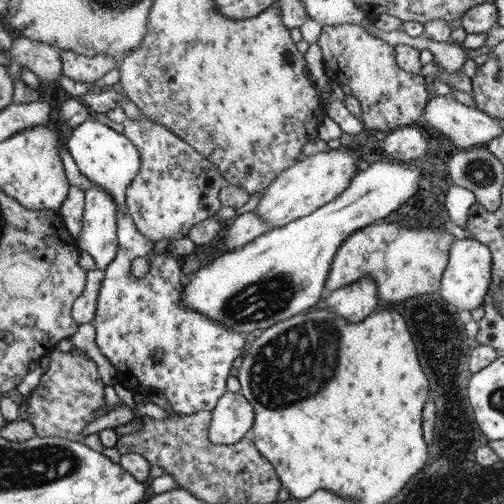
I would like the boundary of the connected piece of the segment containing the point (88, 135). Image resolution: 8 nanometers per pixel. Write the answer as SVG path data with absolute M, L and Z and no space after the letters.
M90 118L84 124L69 130L64 143L78 170L90 182L94 182L96 186L100 186L101 189L110 193L116 201L117 208L126 212L126 188L136 178L136 174L140 172L140 166L142 166L138 148L126 136L94 118Z

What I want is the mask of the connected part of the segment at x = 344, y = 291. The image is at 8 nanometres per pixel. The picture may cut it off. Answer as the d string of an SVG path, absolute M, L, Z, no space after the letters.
M360 278L344 288L326 292L321 303L328 304L327 308L348 322L360 322L374 312L379 301L376 282Z

